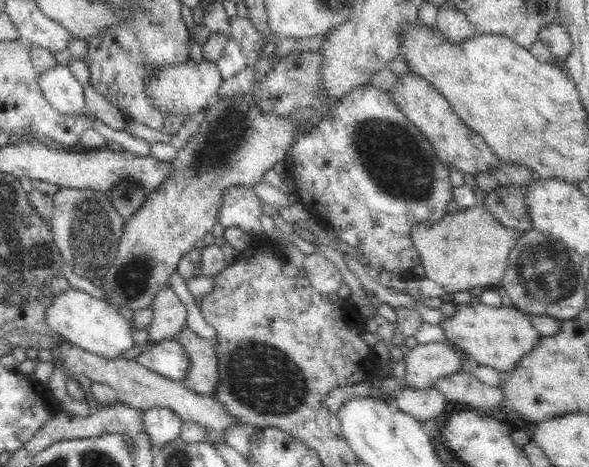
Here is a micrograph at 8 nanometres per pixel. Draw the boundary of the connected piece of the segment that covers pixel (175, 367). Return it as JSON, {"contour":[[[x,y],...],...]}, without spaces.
{"contour":[[[176,339],[162,340],[149,346],[138,356],[137,361],[175,382],[184,382],[192,367],[189,351]]]}

